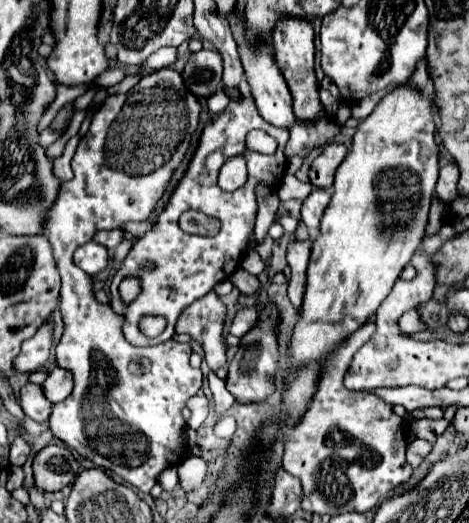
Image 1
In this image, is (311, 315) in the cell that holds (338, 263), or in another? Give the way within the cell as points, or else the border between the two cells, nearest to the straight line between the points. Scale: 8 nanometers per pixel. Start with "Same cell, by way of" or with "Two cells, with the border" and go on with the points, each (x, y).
Same cell, by way of (321, 306)

